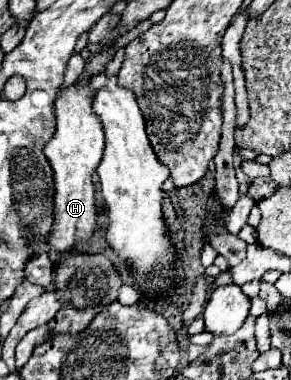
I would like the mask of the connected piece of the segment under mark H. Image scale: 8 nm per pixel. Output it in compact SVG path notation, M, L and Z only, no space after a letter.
M90 82L86 86L70 86L56 98L56 134L44 146L44 154L54 170L54 224L48 244L56 252L70 252L88 242L96 230L96 182L94 174L102 160L104 132L98 116L92 112Z

